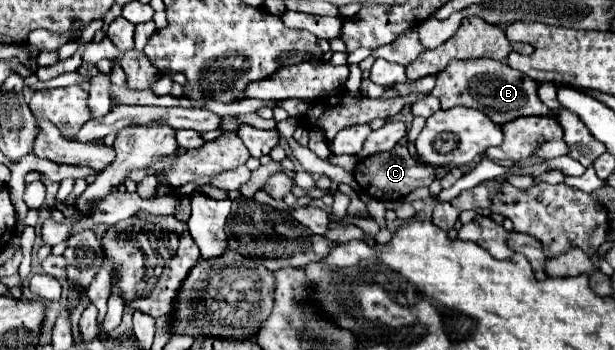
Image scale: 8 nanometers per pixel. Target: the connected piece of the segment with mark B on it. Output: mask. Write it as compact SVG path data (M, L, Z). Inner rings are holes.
M488 58L466 62L454 60L440 74L436 74L436 86L432 90L432 96L440 100L444 110L450 110L454 106L478 108L488 114L496 124L506 124L520 116L546 116L550 112L550 108L538 100L536 88L538 84L532 82L532 78L516 72L506 62Z

